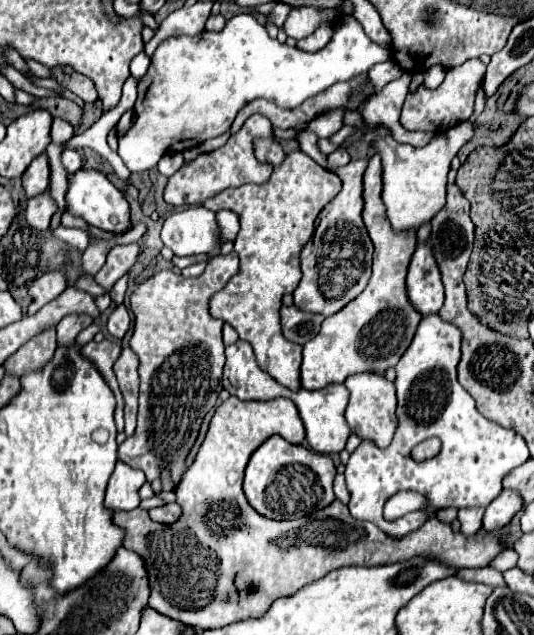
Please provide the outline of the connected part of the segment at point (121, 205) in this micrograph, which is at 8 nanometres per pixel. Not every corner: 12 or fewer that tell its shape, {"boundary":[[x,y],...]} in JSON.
{"boundary":[[99,170],[69,174],[67,212],[125,232],[129,204]]}

